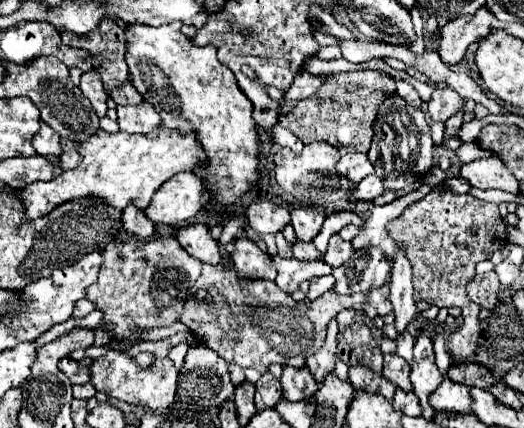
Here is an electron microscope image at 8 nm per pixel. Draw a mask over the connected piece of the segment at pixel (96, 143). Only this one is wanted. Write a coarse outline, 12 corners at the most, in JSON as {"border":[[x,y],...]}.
{"border":[[99,129],[83,161],[21,193],[27,217],[79,197],[139,209],[205,167],[197,133]]}

